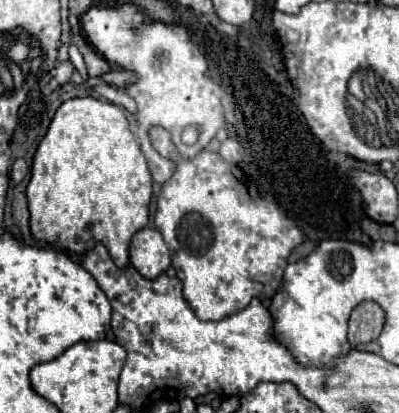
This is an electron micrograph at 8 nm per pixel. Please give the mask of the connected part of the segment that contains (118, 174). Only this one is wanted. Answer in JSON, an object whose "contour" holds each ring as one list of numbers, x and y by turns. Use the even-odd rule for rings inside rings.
{"contour":[[83,96,71,98,57,108,47,134,35,152,31,180,27,186,31,232,37,240,59,244,59,250,75,252,77,256,91,250,95,242,103,242,115,264,123,268,129,264,131,236,149,222,151,194,153,180,147,168,147,160,139,148,139,142,129,130,129,122,121,106,105,98]]}

